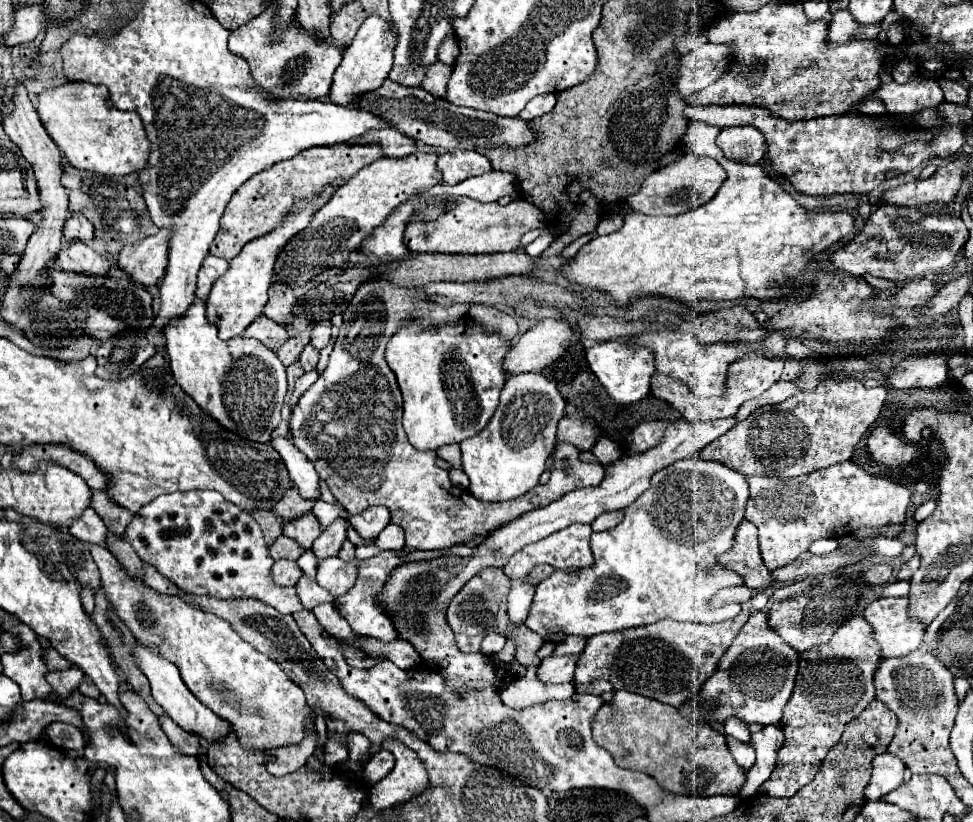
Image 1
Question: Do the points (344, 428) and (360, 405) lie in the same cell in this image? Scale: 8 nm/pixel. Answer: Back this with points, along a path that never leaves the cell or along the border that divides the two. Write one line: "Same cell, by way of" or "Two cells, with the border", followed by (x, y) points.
Same cell, by way of (355, 419)

